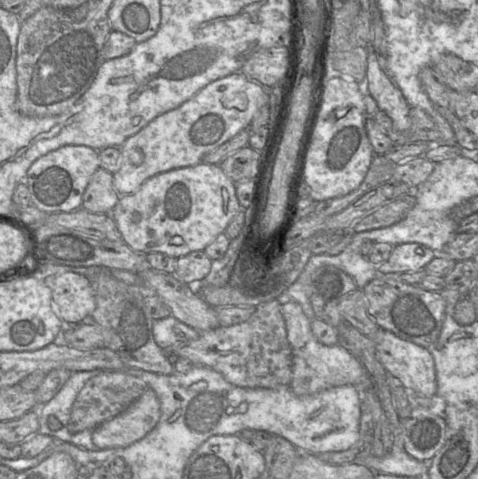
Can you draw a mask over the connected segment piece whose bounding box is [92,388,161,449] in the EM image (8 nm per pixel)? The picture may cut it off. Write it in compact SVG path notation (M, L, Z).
M147 388L127 410L95 427L92 442L97 449L127 447L144 438L160 416L160 401L156 393Z

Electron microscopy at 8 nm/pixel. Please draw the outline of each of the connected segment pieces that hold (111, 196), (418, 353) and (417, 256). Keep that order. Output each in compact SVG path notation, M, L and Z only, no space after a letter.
M98 168L82 196L82 209L95 214L110 214L120 197L113 186L113 174Z
M380 329L375 338L378 358L387 373L398 379L412 395L434 398L437 394L437 379L434 359L427 348L403 340L390 331Z
M404 243L393 247L390 257L378 267L378 276L413 273L426 267L436 253L419 243Z

